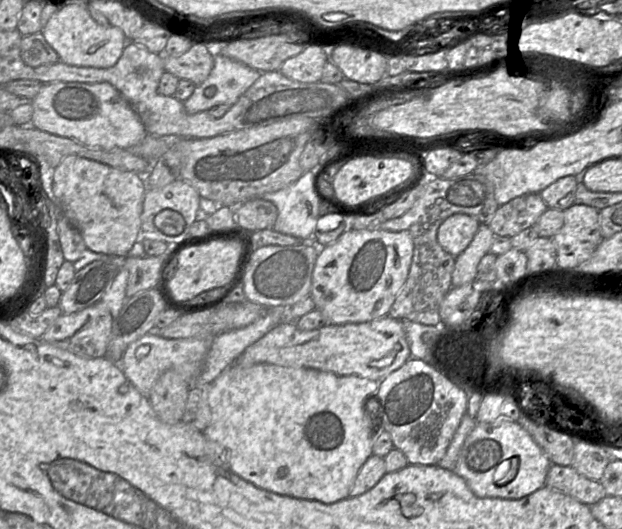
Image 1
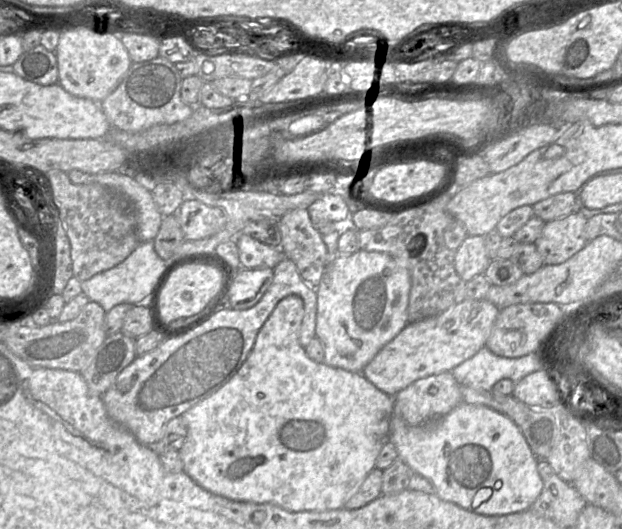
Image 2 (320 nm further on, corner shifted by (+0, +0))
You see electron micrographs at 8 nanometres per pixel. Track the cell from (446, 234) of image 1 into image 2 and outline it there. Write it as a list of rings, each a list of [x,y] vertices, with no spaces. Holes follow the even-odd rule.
[[[468,235],[456,250],[454,268],[458,276],[467,282],[476,275],[484,274],[490,261],[483,236]]]

